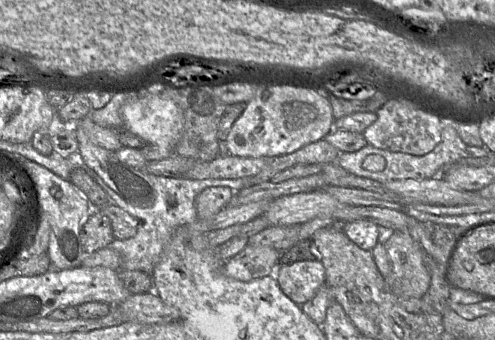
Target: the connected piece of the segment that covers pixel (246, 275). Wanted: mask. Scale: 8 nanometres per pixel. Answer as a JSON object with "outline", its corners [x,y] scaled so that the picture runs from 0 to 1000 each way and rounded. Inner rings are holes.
{"outline":[[[545,718],[497,721],[485,744],[455,765],[453,803],[493,829],[554,809],[572,744]]]}

